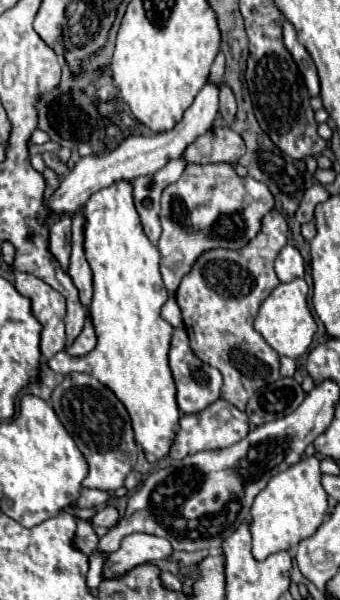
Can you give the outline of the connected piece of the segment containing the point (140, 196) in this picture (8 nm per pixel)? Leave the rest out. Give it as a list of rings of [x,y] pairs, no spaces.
[[[174,159],[168,165],[164,165],[164,169],[156,171],[154,175],[146,175],[146,177],[138,177],[132,181],[132,193],[134,193],[134,205],[136,211],[142,219],[142,227],[144,233],[148,235],[148,239],[156,245],[160,239],[160,221],[158,221],[158,213],[160,213],[160,195],[162,191],[174,183],[182,171],[184,171],[184,161]]]

